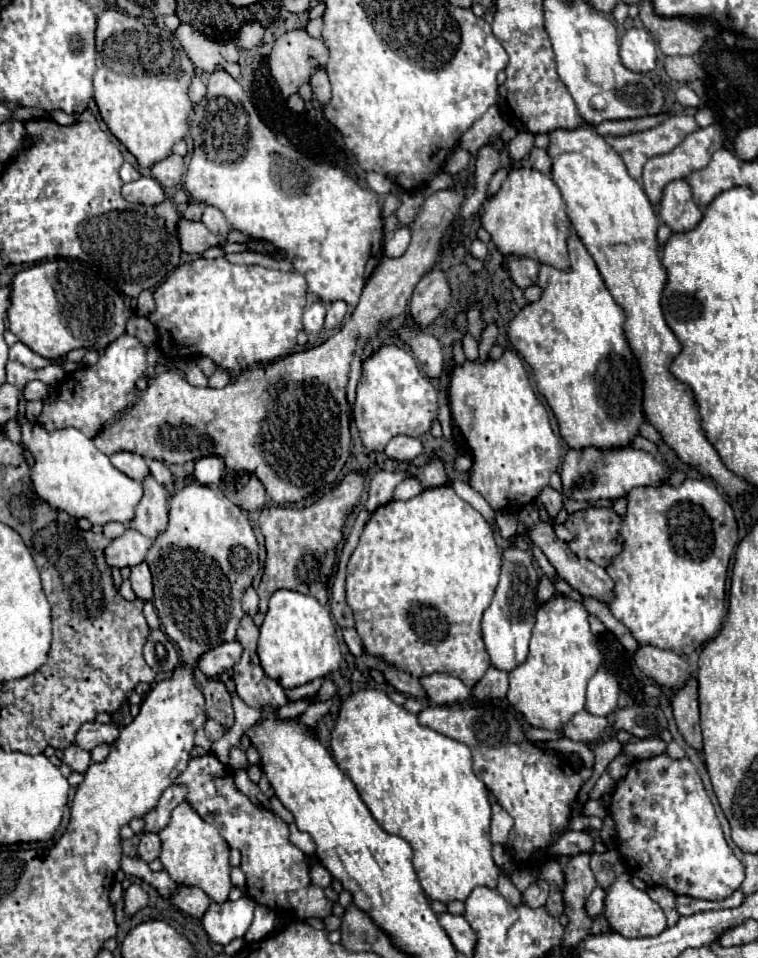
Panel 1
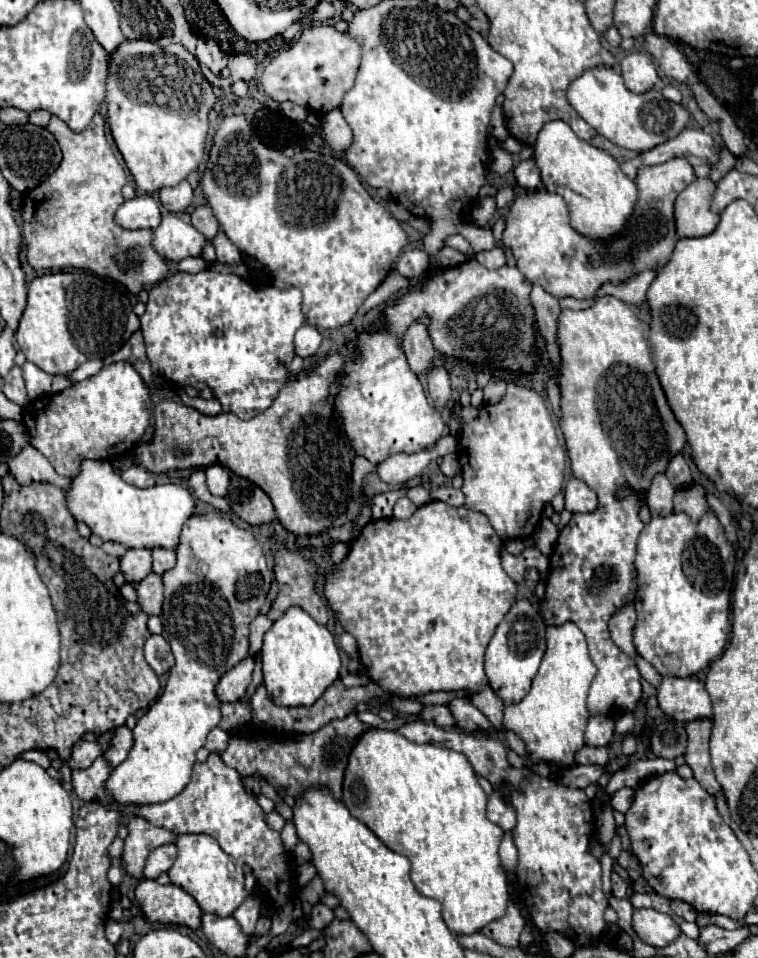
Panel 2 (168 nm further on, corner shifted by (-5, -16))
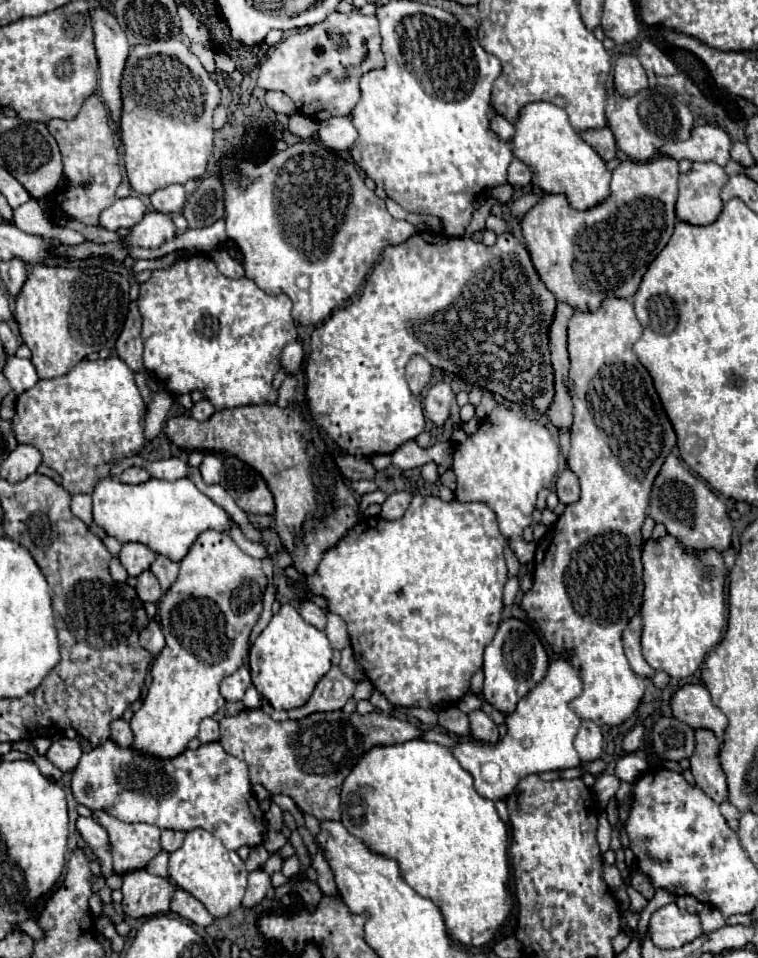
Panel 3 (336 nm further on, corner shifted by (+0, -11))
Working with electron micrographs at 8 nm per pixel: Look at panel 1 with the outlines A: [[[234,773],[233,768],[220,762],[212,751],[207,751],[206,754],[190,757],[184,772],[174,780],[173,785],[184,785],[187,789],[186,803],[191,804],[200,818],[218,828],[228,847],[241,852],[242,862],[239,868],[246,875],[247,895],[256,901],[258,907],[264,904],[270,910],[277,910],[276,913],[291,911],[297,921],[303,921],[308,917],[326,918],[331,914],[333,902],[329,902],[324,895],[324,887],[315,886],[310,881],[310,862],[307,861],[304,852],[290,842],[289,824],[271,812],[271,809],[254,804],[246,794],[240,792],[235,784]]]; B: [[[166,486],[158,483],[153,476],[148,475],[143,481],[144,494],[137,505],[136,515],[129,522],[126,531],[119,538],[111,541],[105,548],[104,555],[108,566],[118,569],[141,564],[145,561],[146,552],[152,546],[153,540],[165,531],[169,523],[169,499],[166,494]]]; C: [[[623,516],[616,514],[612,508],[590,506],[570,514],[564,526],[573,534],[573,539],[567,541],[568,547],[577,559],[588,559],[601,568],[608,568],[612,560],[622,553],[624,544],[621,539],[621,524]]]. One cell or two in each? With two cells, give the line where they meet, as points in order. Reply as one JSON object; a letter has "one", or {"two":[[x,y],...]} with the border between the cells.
{"A":"one","B":{"two":[[128,526],[133,527],[152,540]]},"C":"one"}

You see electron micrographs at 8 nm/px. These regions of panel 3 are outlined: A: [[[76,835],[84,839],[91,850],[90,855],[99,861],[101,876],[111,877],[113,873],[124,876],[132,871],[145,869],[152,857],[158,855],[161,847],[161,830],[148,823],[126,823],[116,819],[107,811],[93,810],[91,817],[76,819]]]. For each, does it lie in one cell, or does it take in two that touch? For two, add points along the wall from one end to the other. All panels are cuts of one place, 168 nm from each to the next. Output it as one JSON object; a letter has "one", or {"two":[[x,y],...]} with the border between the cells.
{"A":{"two":[[91,818],[107,833],[109,851],[112,856],[112,869],[115,872]]}}

